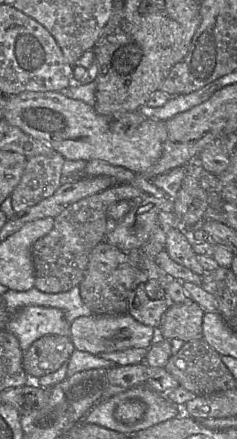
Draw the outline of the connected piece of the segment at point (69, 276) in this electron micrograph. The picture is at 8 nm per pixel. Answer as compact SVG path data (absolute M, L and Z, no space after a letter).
M120 183L102 192L88 196L68 206L54 218L52 230L37 240L32 247L35 285L44 293L62 293L78 286L87 269L94 247L105 240L110 227L107 208L118 201L137 200L143 192L129 183Z

